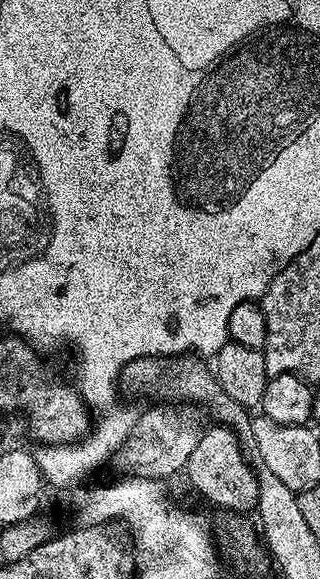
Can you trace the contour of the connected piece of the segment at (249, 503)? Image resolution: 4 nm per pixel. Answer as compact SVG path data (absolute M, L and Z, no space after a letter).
M218 423L212 424L212 429L204 428L200 432L197 439L197 447L193 447L193 455L189 455L187 460L187 468L185 470L185 478L203 497L208 497L215 505L224 505L225 508L231 509L232 514L247 515L243 513L251 513L257 503L257 473L247 462L247 457L243 454L243 449L239 446L240 438L233 430L227 428L226 425Z

